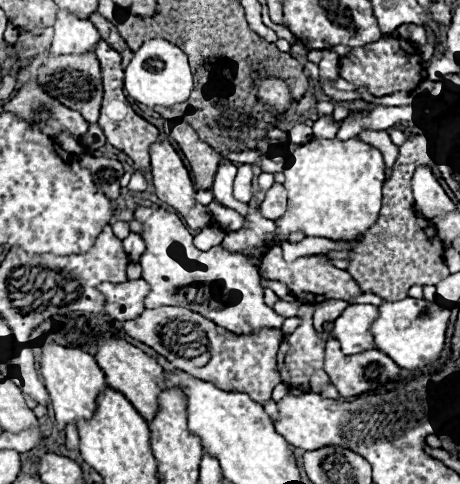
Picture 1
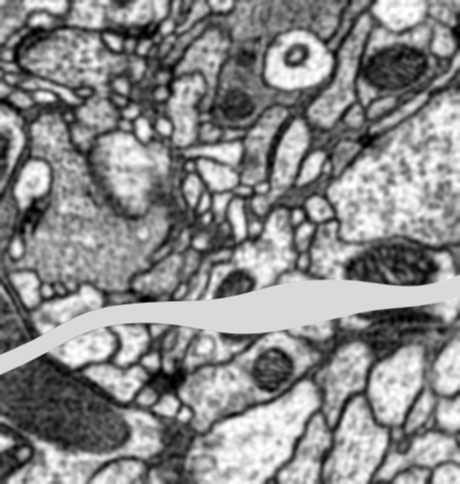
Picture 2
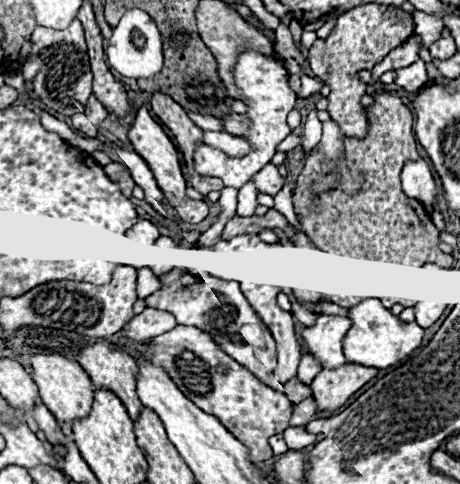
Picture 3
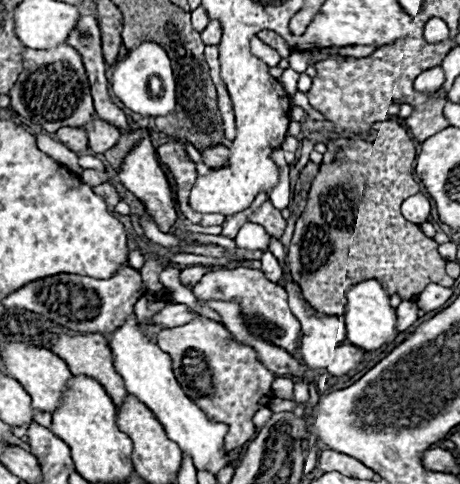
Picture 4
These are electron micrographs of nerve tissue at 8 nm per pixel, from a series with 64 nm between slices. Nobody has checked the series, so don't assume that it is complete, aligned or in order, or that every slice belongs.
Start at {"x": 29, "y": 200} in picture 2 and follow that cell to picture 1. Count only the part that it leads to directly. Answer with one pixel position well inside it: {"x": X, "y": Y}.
{"x": 431, "y": 200}

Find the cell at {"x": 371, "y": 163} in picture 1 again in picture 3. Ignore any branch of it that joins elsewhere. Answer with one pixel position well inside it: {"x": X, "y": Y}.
{"x": 332, "y": 145}

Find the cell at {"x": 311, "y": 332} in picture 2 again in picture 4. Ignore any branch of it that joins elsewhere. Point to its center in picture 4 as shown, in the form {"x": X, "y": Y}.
{"x": 173, "y": 315}

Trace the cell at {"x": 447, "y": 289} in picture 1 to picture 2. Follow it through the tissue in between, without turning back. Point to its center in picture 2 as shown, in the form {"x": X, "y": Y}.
{"x": 26, "y": 285}

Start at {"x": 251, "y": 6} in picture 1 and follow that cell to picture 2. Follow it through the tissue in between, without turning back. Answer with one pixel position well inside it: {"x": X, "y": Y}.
{"x": 199, "y": 9}

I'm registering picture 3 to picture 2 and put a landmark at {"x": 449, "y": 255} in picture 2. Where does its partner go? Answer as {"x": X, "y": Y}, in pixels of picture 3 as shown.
{"x": 4, "y": 296}

